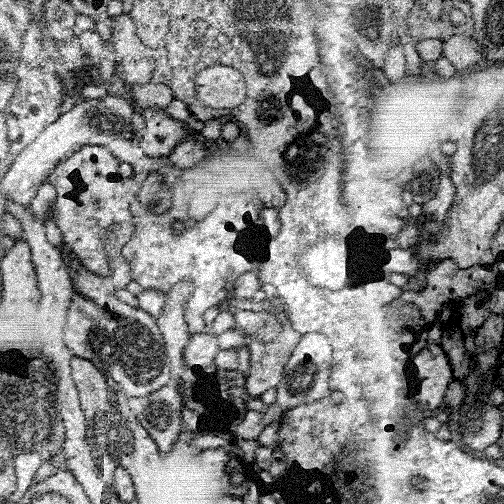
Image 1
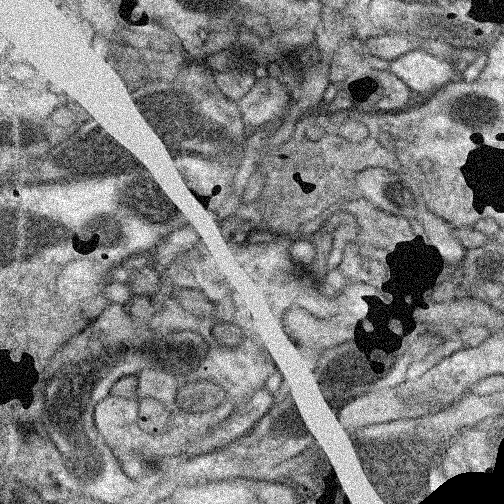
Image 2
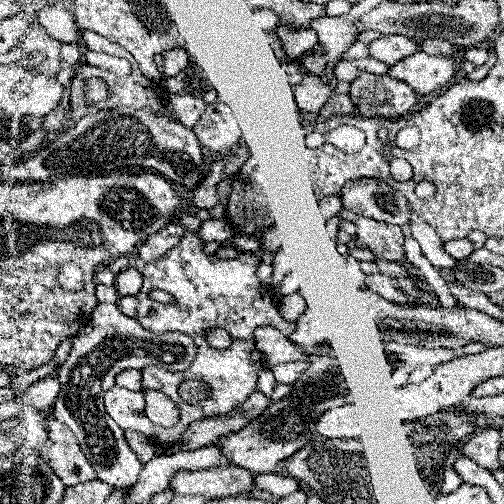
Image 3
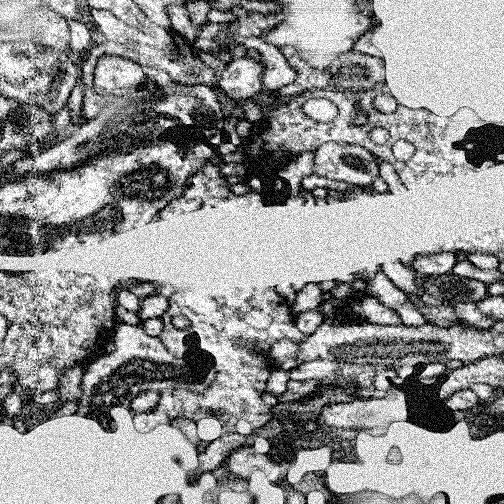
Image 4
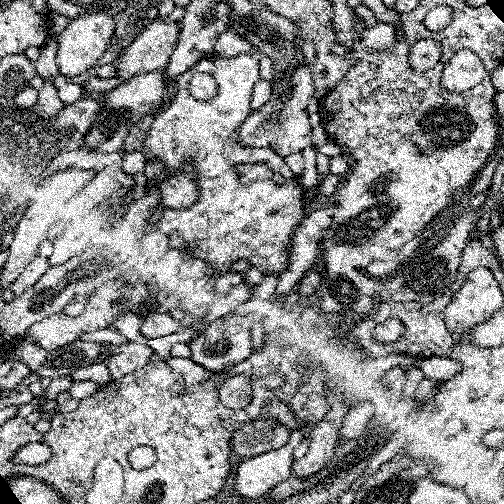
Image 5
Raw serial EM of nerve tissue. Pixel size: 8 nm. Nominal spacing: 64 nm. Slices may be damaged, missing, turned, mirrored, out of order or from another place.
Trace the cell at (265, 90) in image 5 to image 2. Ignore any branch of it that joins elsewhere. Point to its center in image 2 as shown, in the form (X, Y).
(127, 388)

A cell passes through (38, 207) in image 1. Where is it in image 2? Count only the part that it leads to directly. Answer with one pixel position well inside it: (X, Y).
(135, 467)

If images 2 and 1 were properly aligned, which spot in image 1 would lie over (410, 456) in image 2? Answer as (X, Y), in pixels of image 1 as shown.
(49, 433)

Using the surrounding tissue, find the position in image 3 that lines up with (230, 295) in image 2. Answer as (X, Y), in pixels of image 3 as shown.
(213, 300)

